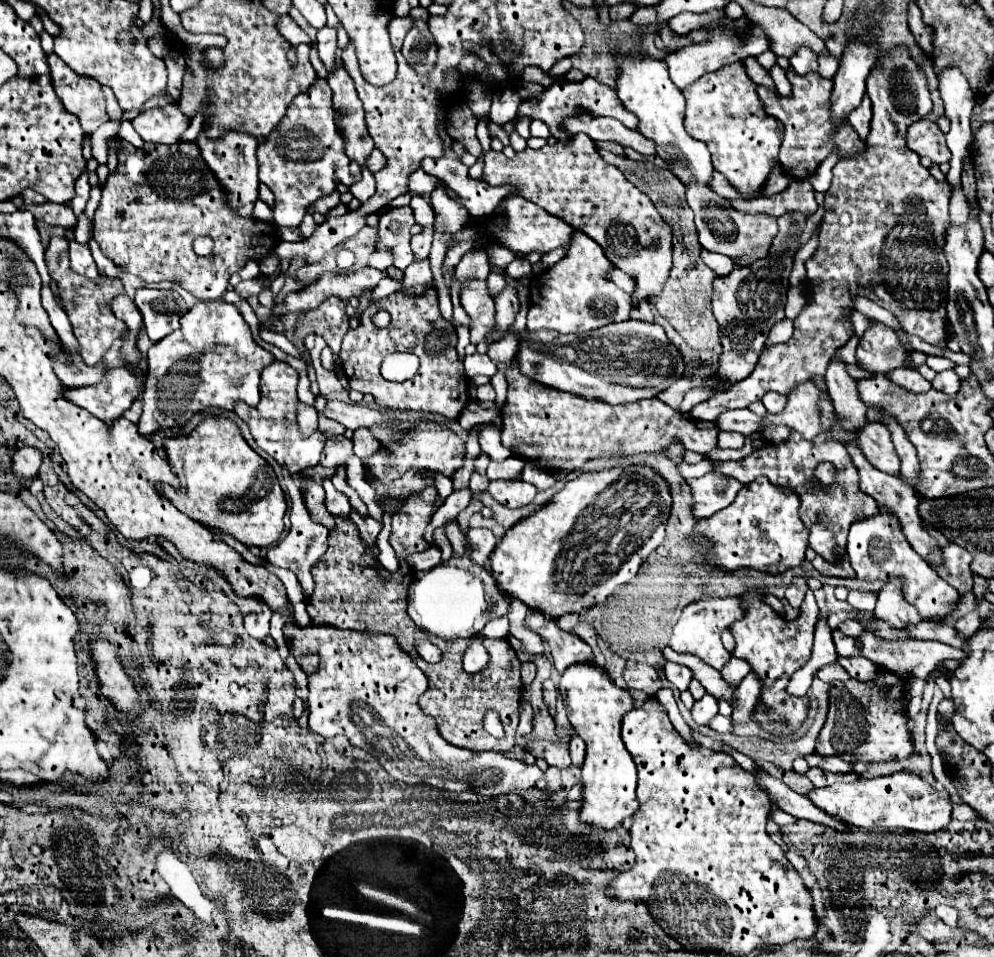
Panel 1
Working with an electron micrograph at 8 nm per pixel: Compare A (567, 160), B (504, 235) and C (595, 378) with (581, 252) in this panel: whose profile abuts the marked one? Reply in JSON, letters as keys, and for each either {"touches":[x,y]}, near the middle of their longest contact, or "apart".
{"A":{"touches":[597,243]},"B":{"touches":[571,238]},"C":{"touches":[576,332]}}

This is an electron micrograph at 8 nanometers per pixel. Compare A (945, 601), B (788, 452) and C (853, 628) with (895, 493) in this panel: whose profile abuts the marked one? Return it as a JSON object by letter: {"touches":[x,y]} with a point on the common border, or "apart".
{"A":{"touches":[907,540]},"B":{"touches":[858,476]},"C":"apart"}

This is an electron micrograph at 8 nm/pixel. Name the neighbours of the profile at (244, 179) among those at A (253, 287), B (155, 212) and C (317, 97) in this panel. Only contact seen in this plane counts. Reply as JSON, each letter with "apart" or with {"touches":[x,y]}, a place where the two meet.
{"A":"apart","B":{"touches":[220,185]},"C":{"touches":[258,164]}}

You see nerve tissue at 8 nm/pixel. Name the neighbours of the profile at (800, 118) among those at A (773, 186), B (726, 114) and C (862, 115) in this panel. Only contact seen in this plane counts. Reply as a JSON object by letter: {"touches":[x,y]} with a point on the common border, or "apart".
{"A":{"touches":[784,171]},"B":{"touches":[771,117]},"C":{"touches":[856,132]}}

